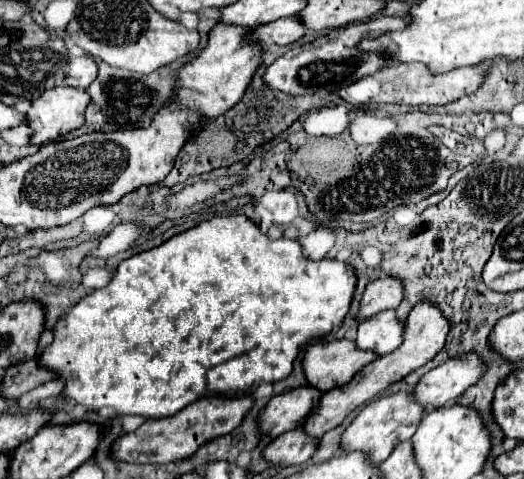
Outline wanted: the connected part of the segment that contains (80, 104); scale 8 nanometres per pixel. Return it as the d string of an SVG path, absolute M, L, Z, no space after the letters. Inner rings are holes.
M58 85L56 89L48 89L48 93L42 93L38 99L30 103L30 109L26 113L26 125L32 129L30 145L42 145L52 139L58 139L78 127L84 125L84 111L90 103L90 97L84 89L74 89L66 85Z

